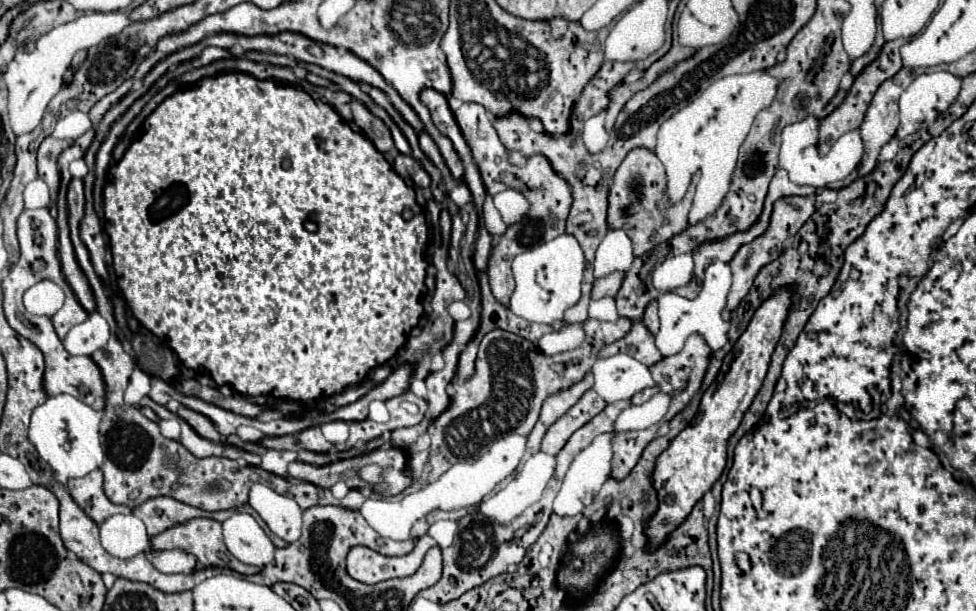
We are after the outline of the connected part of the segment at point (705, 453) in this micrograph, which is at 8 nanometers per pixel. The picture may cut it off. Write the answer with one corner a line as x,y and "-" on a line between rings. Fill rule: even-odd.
781,288
775,296
761,304
747,330
725,356
717,380
703,394
697,416
657,458
653,470
653,488
657,492
659,506
657,512
647,520
647,530
643,530
643,534
647,534
647,550
655,550
655,546
659,546
659,542
663,542
671,530
677,530
685,522
687,514
691,514
693,506
703,498
703,494
709,492
719,480
727,460
727,440
739,428
743,414
751,406
765,380
769,360
779,342
789,306
791,292
787,288
-
663,520
667,520
667,524
661,524

